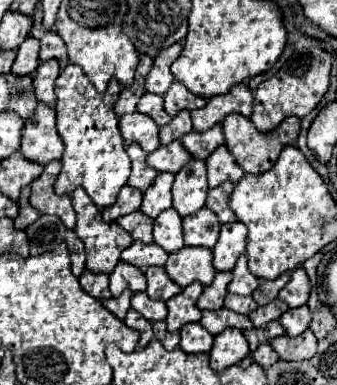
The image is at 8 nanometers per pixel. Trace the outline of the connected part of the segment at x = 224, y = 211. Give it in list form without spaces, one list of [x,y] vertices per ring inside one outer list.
[[[219,184],[219,188],[211,188],[207,192],[207,204],[205,206],[217,214],[221,224],[237,220],[235,214],[231,212],[231,208],[229,208],[231,192],[233,192],[233,184]]]

